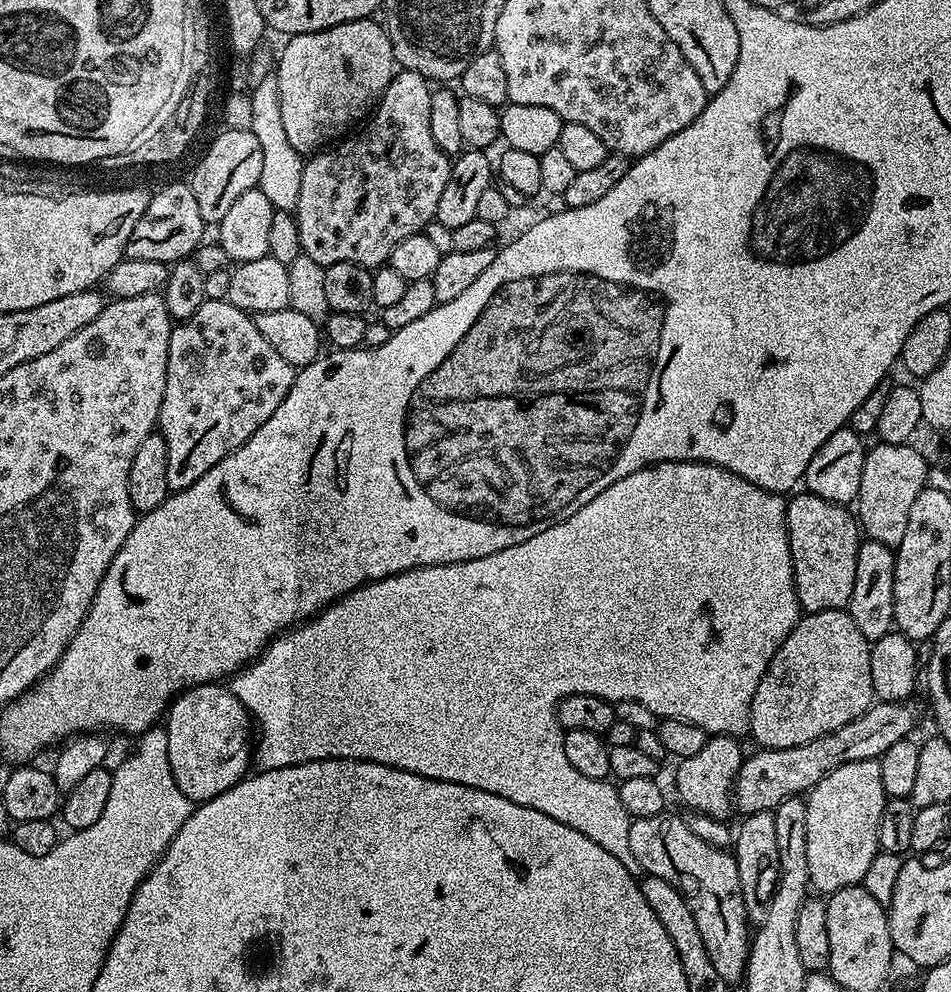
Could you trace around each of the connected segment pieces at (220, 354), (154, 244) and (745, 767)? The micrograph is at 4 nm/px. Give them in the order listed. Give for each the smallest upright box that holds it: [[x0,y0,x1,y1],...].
[[158,298,297,489],[124,183,206,266],[734,703,916,814]]

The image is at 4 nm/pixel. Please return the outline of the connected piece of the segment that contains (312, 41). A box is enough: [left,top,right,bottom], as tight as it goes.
[274,18,398,154]

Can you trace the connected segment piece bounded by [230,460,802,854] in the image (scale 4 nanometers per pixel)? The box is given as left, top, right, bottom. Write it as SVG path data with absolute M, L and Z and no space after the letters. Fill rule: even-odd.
M667 460L661 464L654 464L650 468L638 470L634 474L626 474L626 478L614 482L614 486L606 486L606 490L602 490L602 494L598 494L598 498L590 498L590 502L586 502L586 506L582 506L582 510L574 510L574 514L570 514L570 518L550 526L550 530L542 530L542 534L534 534L534 538L526 538L526 542L522 542L518 546L506 546L506 550L498 550L498 554L486 554L486 558L411 568L405 572L399 572L397 576L369 580L361 588L347 592L336 603L328 605L323 612L316 613L312 619L281 632L279 636L273 636L264 647L264 651L252 663L244 665L235 676L231 677L232 693L244 703L244 709L258 725L258 739L254 744L255 763L260 763L259 767L267 770L304 764L308 760L373 760L391 768L404 768L408 772L422 774L426 778L465 784L471 788L486 790L490 794L498 794L510 802L518 802L518 806L533 808L574 830L578 830L581 838L594 842L597 848L600 848L605 854L628 854L630 853L630 826L633 817L629 816L626 806L622 806L622 798L615 783L608 780L586 778L586 774L578 774L578 770L574 770L574 766L570 766L570 762L566 762L565 729L560 727L560 721L556 719L556 706L565 696L594 694L609 702L629 700L632 704L641 704L646 711L653 712L656 718L694 722L694 726L702 726L702 730L709 734L743 737L743 732L745 735L749 731L750 706L754 698L754 690L758 690L758 682L762 682L762 674L766 674L774 654L778 654L778 646L782 646L782 642L786 642L790 630L794 630L794 626L800 621L802 615L798 594L794 586L794 570L790 558L790 538L786 522L787 509L785 497L781 493L762 490L758 486L746 482L746 478L742 478L725 468L720 468L717 464L698 464L694 460Z

